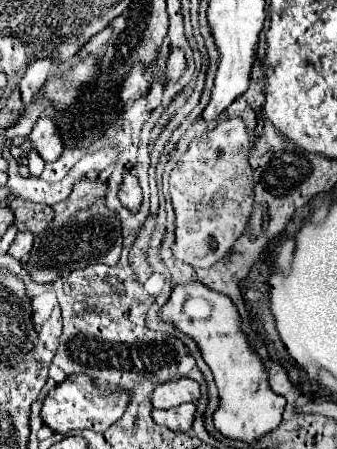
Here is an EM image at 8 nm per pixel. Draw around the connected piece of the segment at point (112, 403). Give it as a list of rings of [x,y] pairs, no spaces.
[[[68,375],[56,389],[52,389],[42,405],[42,421],[56,433],[70,433],[78,429],[106,431],[116,423],[128,407],[128,393],[124,389],[96,389],[88,375]]]

